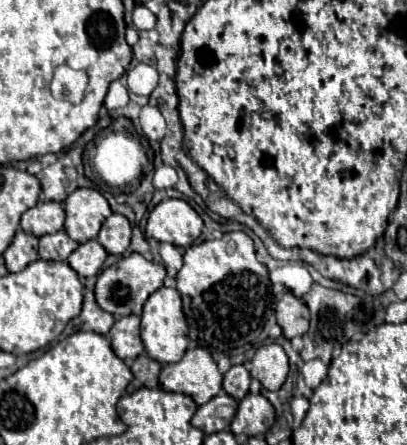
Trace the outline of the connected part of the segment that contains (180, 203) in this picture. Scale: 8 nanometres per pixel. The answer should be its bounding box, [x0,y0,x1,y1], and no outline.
[145,199,203,247]

